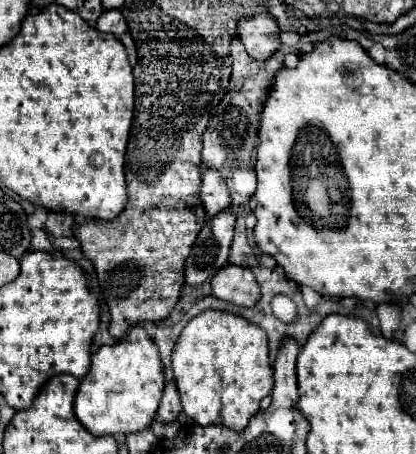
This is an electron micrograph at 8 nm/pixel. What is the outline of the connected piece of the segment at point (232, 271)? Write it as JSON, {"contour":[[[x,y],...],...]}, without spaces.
{"contour":[[[225,265],[211,279],[211,291],[217,299],[251,307],[259,299],[259,283],[249,267]]]}

